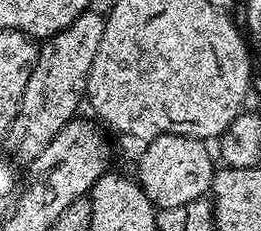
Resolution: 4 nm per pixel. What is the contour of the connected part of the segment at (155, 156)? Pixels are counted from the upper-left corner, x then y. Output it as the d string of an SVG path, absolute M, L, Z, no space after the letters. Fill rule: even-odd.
M166 133L142 146L137 180L156 210L181 207L208 196L217 165L211 162L211 153L203 145L206 144L197 137Z

